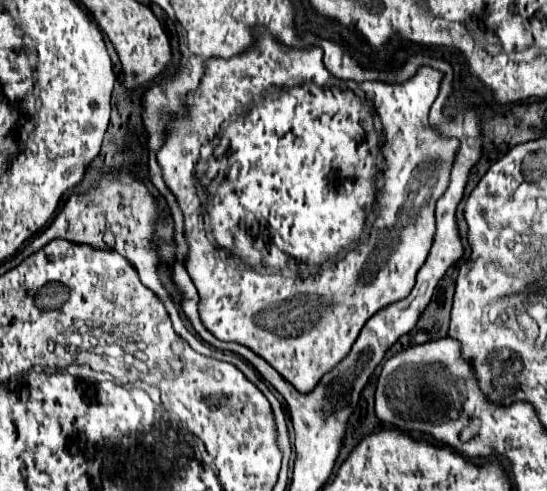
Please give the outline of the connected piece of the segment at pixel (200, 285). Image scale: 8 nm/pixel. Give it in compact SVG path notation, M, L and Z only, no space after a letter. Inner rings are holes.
M257 27L257 31L253 31L253 43L249 45L249 49L233 59L221 59L221 57L213 57L207 59L205 63L205 75L201 77L201 83L197 87L195 93L187 93L183 103L185 103L185 117L189 121L183 119L175 119L173 121L173 131L165 131L165 141L161 145L161 149L157 151L157 163L161 167L165 185L169 185L169 191L175 195L181 211L183 211L183 219L185 219L185 237L189 243L189 251L185 255L185 269L189 271L189 277L193 279L197 291L199 291L199 299L201 299L201 307L199 307L199 315L201 315L201 323L221 341L233 341L233 343L241 343L245 347L249 347L253 353L257 353L261 359L265 359L277 373L281 373L299 393L309 393L313 391L313 385L317 385L321 381L321 377L325 373L329 373L341 359L345 359L345 355L351 351L351 345L355 343L355 339L361 333L361 327L367 323L367 319L377 313L381 307L387 307L391 303L397 303L401 299L405 299L413 285L415 285L415 275L421 269L421 265L425 263L429 249L433 245L435 239L435 203L437 199L445 193L445 187L449 187L449 175L451 175L451 167L455 161L455 153L459 149L459 141L453 139L445 139L445 135L441 135L431 123L429 123L429 109L435 101L435 95L439 91L439 83L443 79L443 73L433 69L433 67L419 67L419 71L415 71L415 75L411 79L407 79L405 83L381 83L381 81L365 81L359 85L351 83L351 89L341 91L341 87L325 87L325 85L343 85L341 81L337 81L323 65L323 51L315 45L307 47L307 49L291 49L285 47L283 43L279 43L277 39L273 39L273 35L269 35L269 31L265 31L265 27ZM304 79L315 81L315 85L319 87L295 87L305 83ZM359 95L375 101L377 107L377 115L385 127L385 181L383 187L378 188L378 179L381 171L380 160L380 133L373 127L373 107L369 103L365 103ZM253 103L253 111L245 111L245 115L237 113L243 107ZM219 137L219 143L215 147L215 153L211 157L207 157L207 173L201 177L201 187L203 191L209 195L209 201L205 205L205 213L209 215L209 229L213 231L213 239L209 239L209 231L205 231L205 223L203 223L203 201L197 193L197 185L193 181L193 169L195 163L199 159L199 149L201 145L209 143L209 139ZM371 226L369 237L363 239L357 245L357 239L361 239L363 231ZM267 265L275 271L285 271L287 265L293 265L293 273L257 273L253 267L261 267Z

